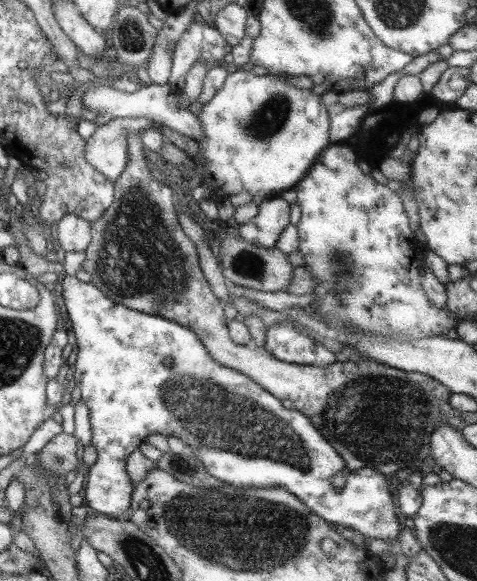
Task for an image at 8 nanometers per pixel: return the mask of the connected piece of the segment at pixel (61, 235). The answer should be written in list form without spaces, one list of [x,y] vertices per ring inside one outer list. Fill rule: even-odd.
[[[65,214],[56,223],[55,244],[66,252],[84,252],[91,244],[90,223],[75,214]]]

